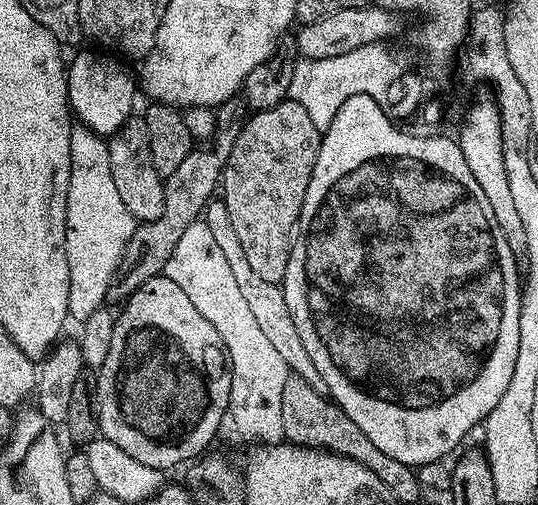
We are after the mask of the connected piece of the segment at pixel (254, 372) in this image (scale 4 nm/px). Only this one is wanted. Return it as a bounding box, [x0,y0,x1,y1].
[165,220,290,444]

